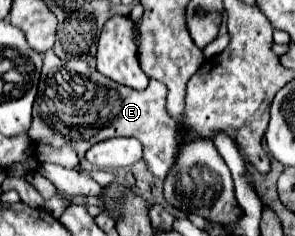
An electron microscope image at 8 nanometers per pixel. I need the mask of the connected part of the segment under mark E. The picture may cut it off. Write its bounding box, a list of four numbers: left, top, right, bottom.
[28,50,178,180]

